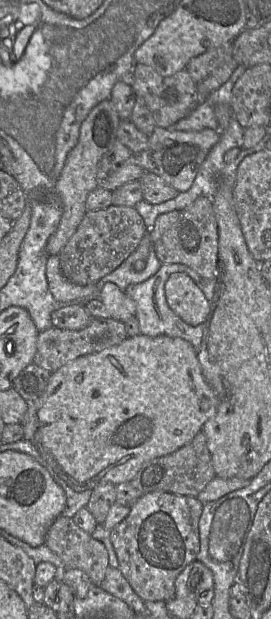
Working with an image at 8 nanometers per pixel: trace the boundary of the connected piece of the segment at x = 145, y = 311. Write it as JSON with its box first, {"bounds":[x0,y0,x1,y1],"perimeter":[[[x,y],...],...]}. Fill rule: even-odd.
{"bounds":[124,264,215,353],"perimeter":[[[162,264],[154,275],[141,283],[127,286],[124,293],[131,297],[136,304],[135,316],[139,321],[140,334],[148,336],[167,335],[183,338],[189,341],[198,353],[203,338],[204,323],[197,326],[187,324],[169,307],[166,300],[165,283],[169,276],[175,272],[186,273],[193,281],[198,282],[200,285],[214,285],[215,288],[215,279],[203,278],[186,265]]]}

